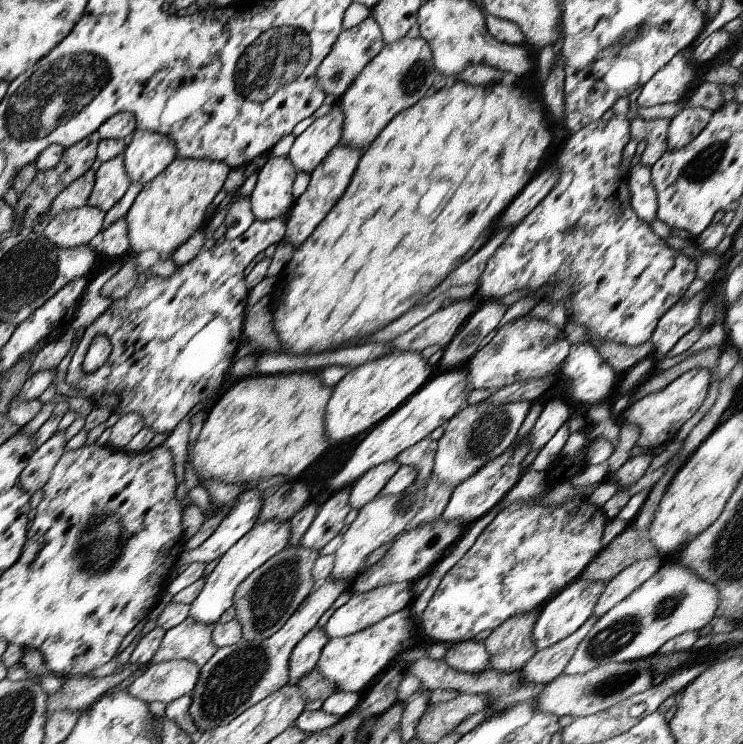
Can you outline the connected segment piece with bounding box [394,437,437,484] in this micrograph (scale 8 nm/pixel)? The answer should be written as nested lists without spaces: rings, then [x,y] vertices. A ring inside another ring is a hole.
[[[423,438],[420,442],[413,444],[400,451],[394,458],[401,465],[412,465],[417,468],[417,480],[419,483],[426,484],[433,466],[437,453],[437,440],[432,438]]]

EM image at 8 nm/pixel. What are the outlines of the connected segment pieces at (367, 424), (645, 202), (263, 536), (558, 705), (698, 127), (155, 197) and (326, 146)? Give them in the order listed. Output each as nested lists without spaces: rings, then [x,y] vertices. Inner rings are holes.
[[[398,350],[354,367],[334,386],[327,404],[325,431],[330,440],[346,440],[370,430],[416,394],[437,369],[419,352]]]
[[[637,163],[629,170],[628,188],[634,212],[649,226],[656,219],[657,196],[652,184],[651,168]]]
[[[270,519],[261,523],[256,523],[240,540],[236,541],[220,558],[218,564],[211,574],[206,577],[204,587],[198,597],[194,599],[191,605],[176,603],[170,601],[162,614],[157,620],[157,626],[163,628],[164,631],[178,626],[186,617],[192,617],[196,622],[206,623],[215,626],[219,622],[220,616],[225,610],[233,605],[233,598],[236,588],[251,572],[261,567],[267,560],[270,560],[277,552],[280,552],[291,540],[291,524],[289,520],[281,521],[278,519]]]
[[[652,658],[630,663],[610,663],[589,670],[583,675],[566,675],[564,672],[546,684],[537,700],[537,709],[554,712],[561,716],[585,717],[614,706],[628,697],[641,693],[651,687],[654,676]]]
[[[704,107],[682,110],[670,121],[667,132],[667,151],[675,151],[690,144],[706,128],[713,111]]]
[[[176,157],[158,176],[143,184],[126,213],[129,248],[134,255],[156,250],[166,260],[196,231],[204,229],[204,218],[210,202],[226,182],[229,164],[208,159]]]
[[[337,103],[295,138],[288,156],[297,172],[311,174],[316,165],[341,142],[344,119],[344,111]]]

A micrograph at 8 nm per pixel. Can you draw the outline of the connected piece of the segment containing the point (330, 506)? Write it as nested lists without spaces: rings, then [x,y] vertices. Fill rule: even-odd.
[[[351,486],[334,491],[320,507],[316,518],[299,540],[306,548],[322,550],[346,524],[346,516],[352,509],[349,503]]]

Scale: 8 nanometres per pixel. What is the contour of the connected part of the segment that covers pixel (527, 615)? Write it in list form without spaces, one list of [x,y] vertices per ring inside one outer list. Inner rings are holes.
[[[538,609],[516,613],[491,631],[483,642],[489,654],[490,667],[508,672],[526,666],[536,652],[532,635],[539,614]]]

